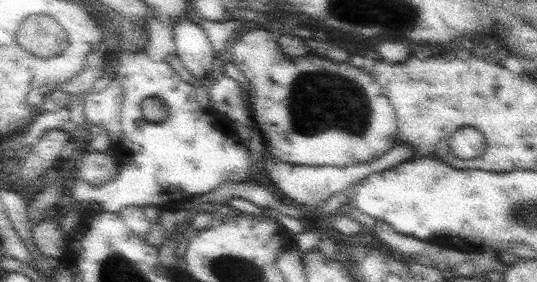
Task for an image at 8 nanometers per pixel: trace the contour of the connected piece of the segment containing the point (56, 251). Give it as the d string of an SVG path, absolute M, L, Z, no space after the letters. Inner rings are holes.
M53 219L35 221L31 239L35 241L37 251L41 253L43 259L51 257L51 259L59 259L61 261L63 251L65 251L65 239L61 235L59 221L53 221Z

